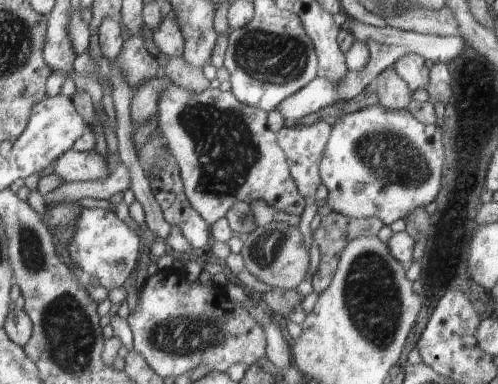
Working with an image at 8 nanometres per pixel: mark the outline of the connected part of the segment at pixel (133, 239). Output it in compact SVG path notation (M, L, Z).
M82 208L75 219L76 229L67 245L71 261L83 271L96 277L107 290L122 287L124 281L136 271L140 255L140 235L120 221L114 212L103 208Z

